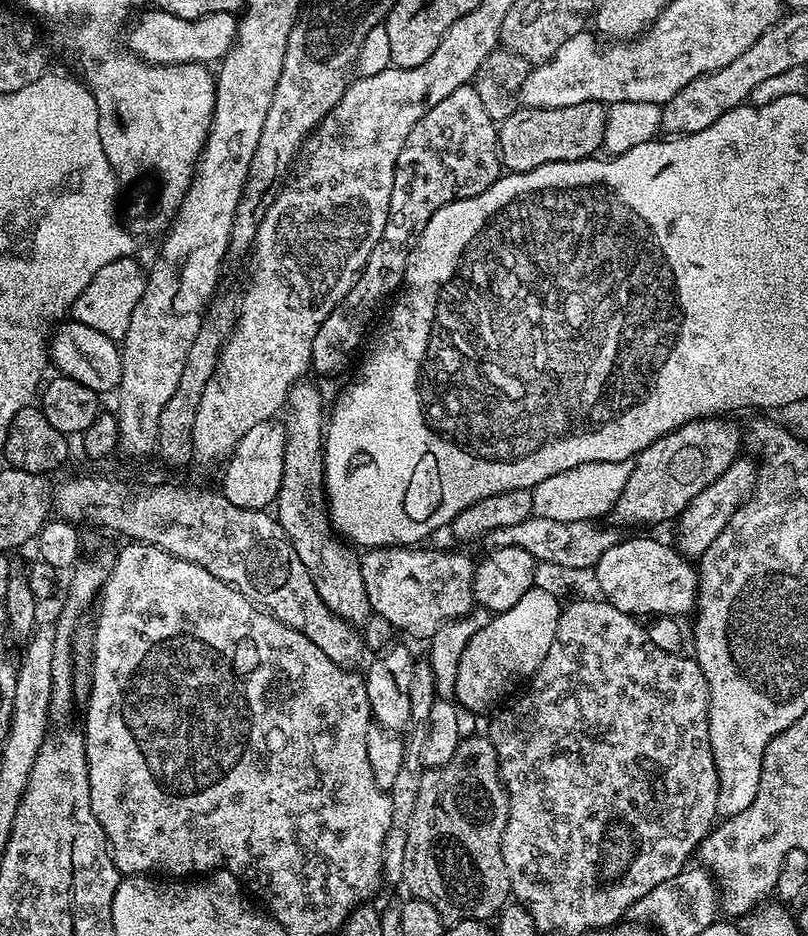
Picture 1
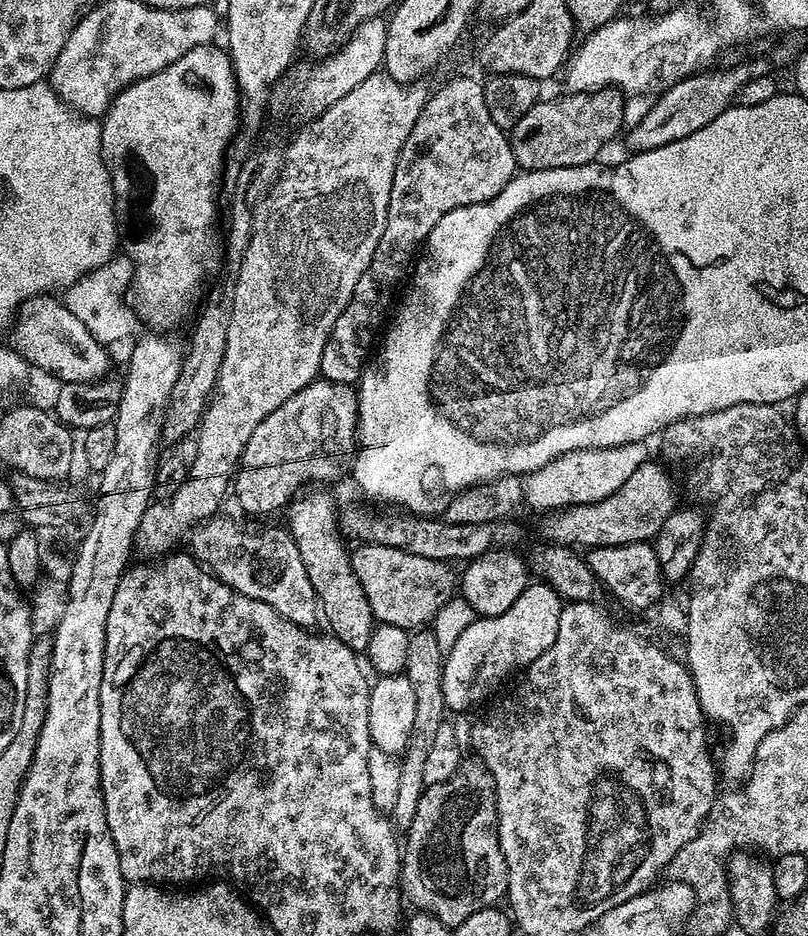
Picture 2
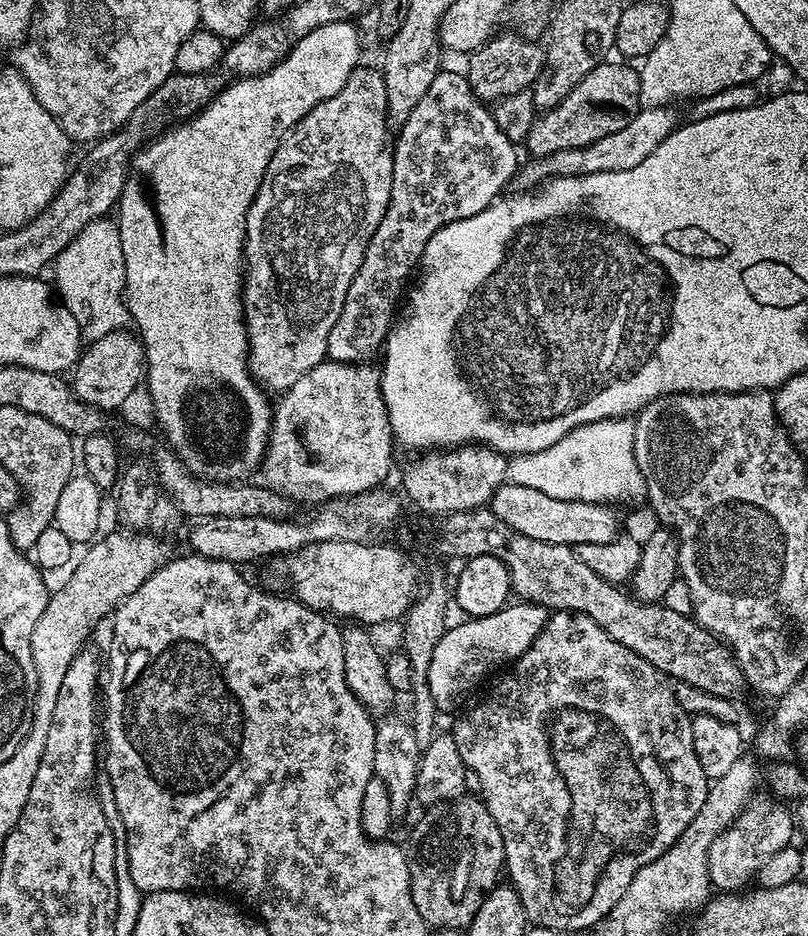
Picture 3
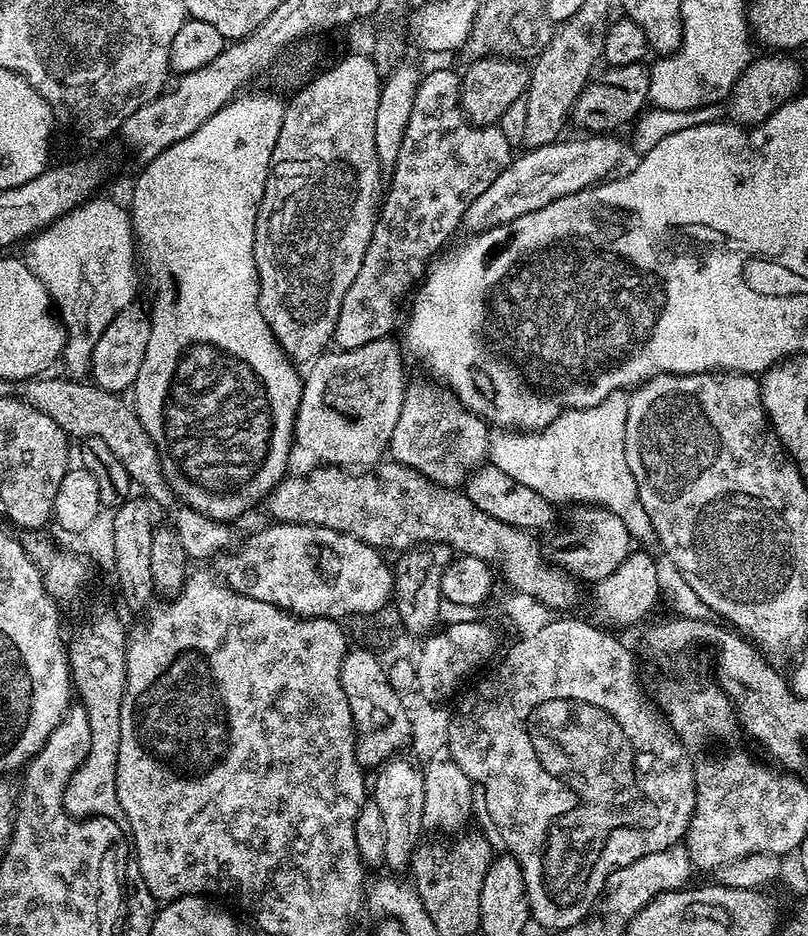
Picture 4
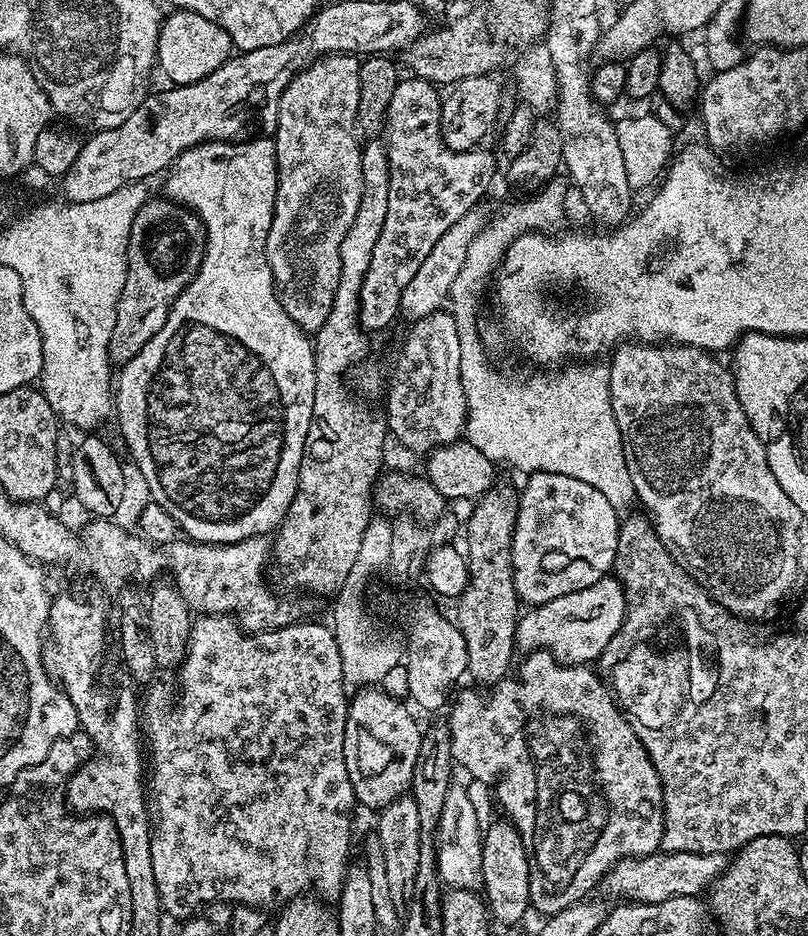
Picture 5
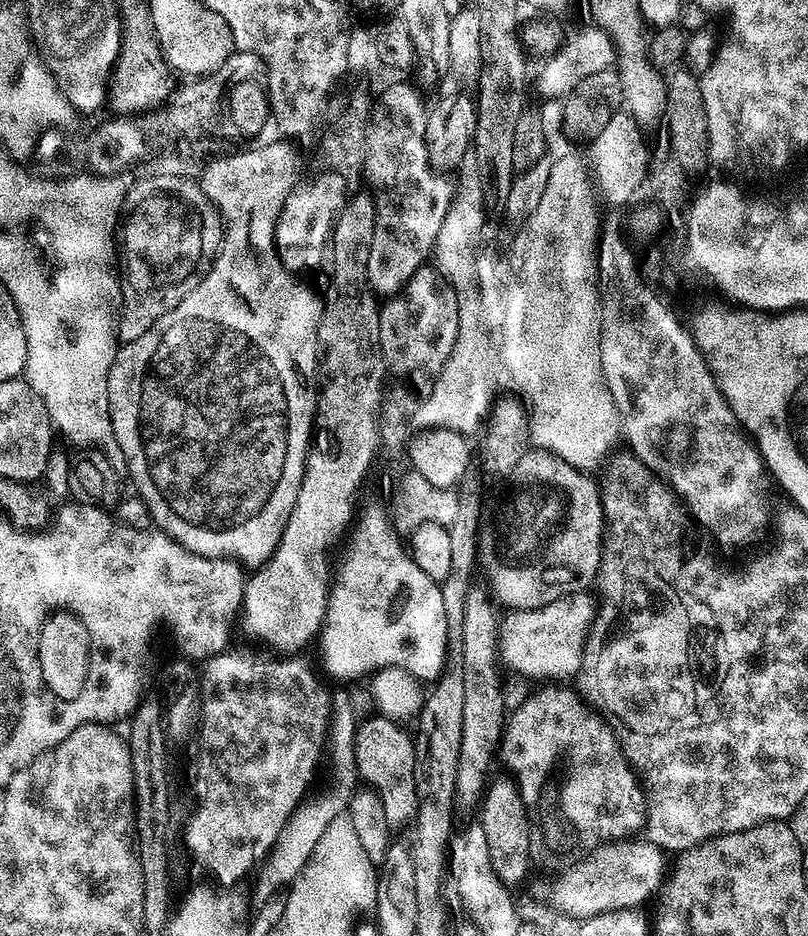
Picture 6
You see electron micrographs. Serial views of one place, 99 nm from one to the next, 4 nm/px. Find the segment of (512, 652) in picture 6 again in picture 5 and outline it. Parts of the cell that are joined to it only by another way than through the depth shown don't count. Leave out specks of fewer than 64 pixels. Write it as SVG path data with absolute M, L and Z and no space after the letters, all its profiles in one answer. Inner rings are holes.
M609 574L594 582L594 586L529 607L516 622L516 646L525 653L551 652L562 664L587 665L590 660L603 657L604 647L622 626L627 611L624 585Z

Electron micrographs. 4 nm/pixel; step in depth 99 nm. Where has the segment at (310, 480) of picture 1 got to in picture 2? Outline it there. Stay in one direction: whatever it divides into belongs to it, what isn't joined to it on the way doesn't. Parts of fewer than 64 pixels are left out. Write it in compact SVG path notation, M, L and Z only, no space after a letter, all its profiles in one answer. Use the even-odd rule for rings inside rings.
M301 491L287 505L286 527L298 546L298 554L302 554L306 574L310 574L323 623L324 620L328 623L327 631L353 652L367 653L374 617L370 602L366 598L366 590L362 590L362 582L358 582L358 574L354 574L349 545L340 535L338 504L332 501L328 492L308 491Z

